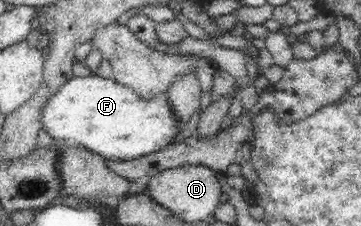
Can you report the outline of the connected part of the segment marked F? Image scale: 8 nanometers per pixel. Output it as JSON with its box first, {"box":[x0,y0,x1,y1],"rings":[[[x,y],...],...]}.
{"box":[42,75,180,161],"rings":[[[97,75],[69,78],[43,106],[42,130],[52,139],[84,147],[106,159],[128,161],[160,151],[174,143],[180,121],[170,108],[165,94],[142,100],[127,86],[111,77]]]}

